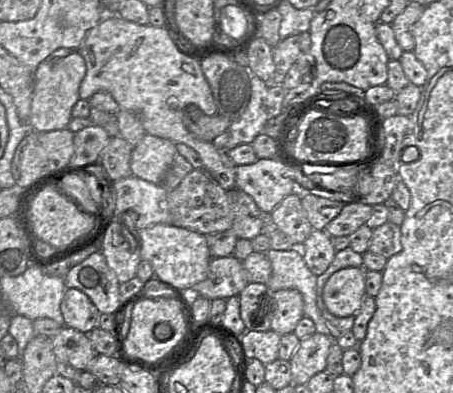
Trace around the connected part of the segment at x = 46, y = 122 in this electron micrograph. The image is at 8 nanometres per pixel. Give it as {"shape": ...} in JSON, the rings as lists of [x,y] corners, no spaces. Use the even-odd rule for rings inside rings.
{"shape":[[[60,48],[43,60],[34,71],[34,89],[28,128],[37,132],[67,129],[72,108],[80,99],[79,87],[86,74],[86,63],[77,49]]]}

